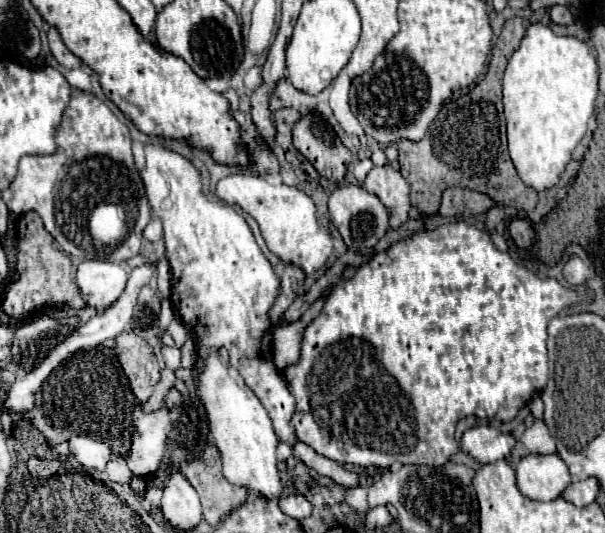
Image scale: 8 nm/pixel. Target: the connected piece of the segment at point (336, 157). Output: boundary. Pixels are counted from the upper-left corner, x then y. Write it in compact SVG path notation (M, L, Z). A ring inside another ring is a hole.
M306 114L292 130L296 150L330 182L340 182L346 176L352 152L342 146L332 126L316 114Z

